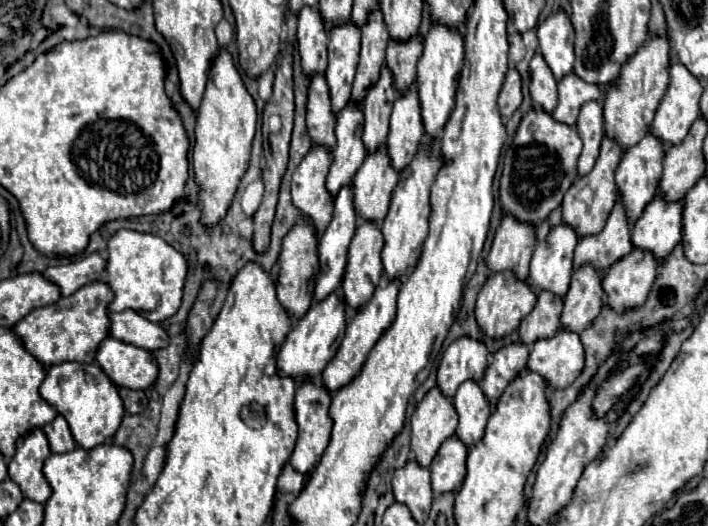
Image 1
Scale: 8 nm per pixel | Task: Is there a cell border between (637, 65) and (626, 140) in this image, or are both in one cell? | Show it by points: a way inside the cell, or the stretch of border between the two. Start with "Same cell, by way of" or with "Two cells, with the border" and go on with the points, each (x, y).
Same cell, by way of (630, 83), (627, 105), (630, 131)

